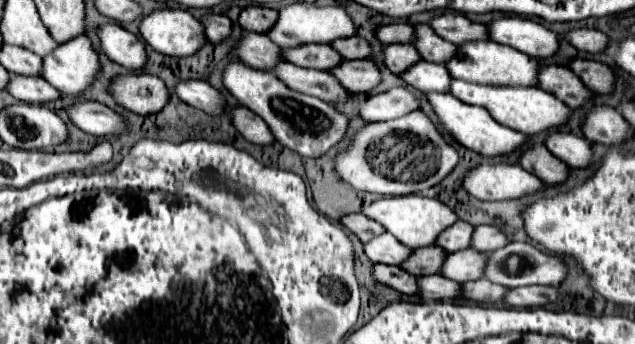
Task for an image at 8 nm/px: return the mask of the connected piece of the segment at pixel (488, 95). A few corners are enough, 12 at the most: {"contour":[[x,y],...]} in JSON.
{"contour":[[452,78],[450,94],[522,134],[564,124],[570,108],[538,86]]}

